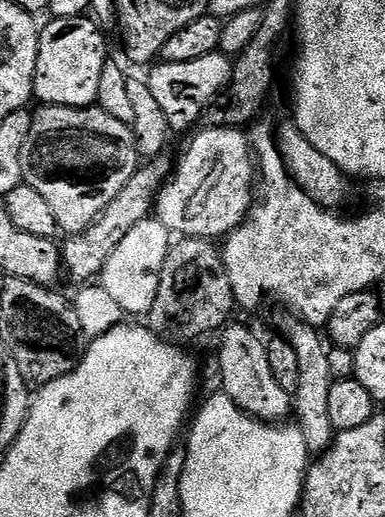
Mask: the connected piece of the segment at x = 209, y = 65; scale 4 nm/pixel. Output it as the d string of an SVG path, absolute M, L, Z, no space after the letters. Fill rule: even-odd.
M217 51L205 58L196 58L192 62L158 62L149 72L148 83L152 90L152 98L156 98L160 110L164 110L164 118L168 118L171 133L178 134L185 128L193 129L193 124L203 119L206 109L229 86L233 79L234 65L231 57Z

